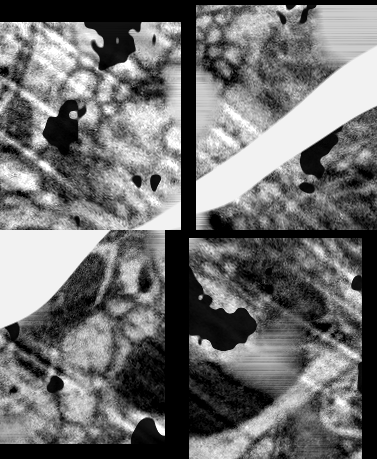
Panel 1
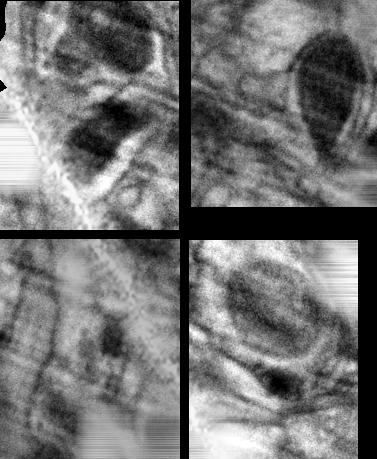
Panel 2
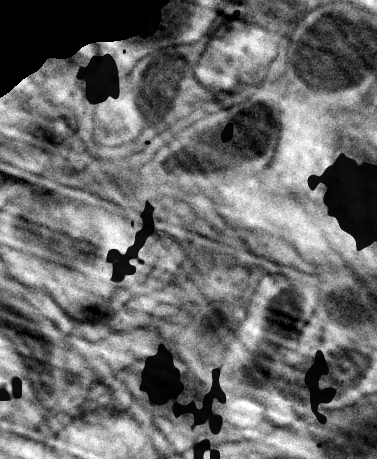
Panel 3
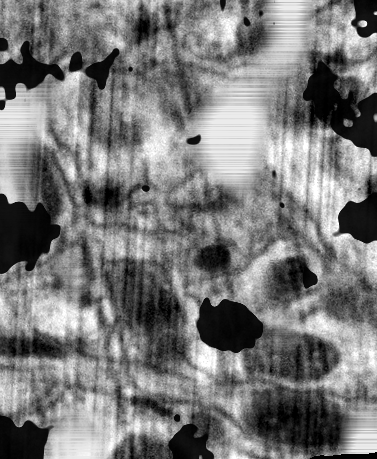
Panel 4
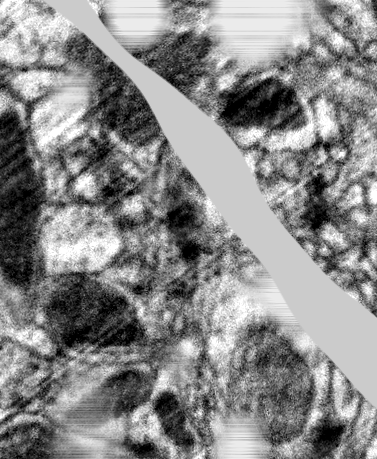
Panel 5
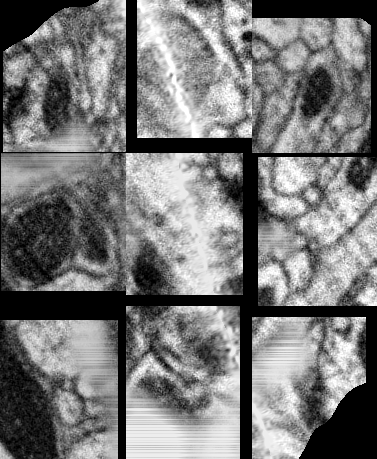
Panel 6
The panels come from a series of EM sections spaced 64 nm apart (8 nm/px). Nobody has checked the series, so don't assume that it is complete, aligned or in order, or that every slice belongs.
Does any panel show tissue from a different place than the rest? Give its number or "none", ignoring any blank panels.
none

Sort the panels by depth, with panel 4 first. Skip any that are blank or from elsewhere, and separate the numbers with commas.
4, 3, 2, 5, 6, 1

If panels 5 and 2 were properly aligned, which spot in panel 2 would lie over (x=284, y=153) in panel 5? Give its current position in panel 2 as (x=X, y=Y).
(x=119, y=183)

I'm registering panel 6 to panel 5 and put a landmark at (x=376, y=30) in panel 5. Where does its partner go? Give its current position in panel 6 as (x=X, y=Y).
(x=351, y=339)

